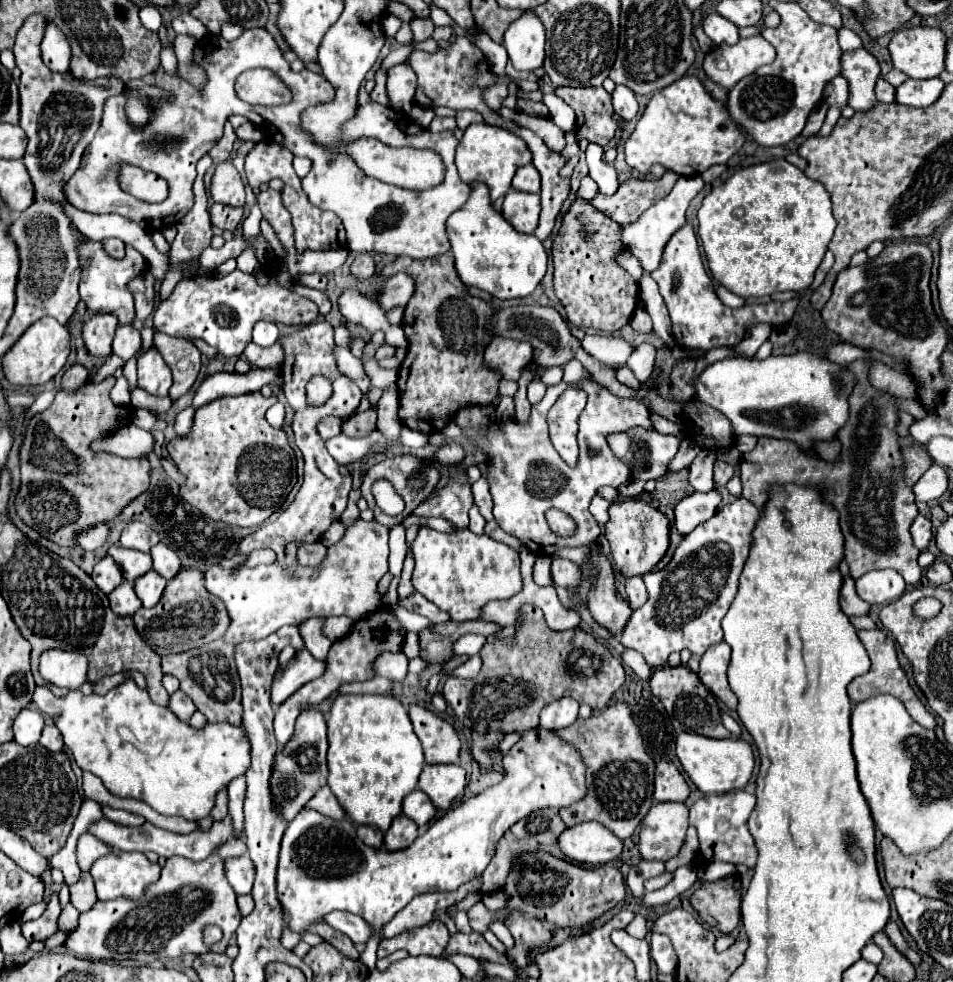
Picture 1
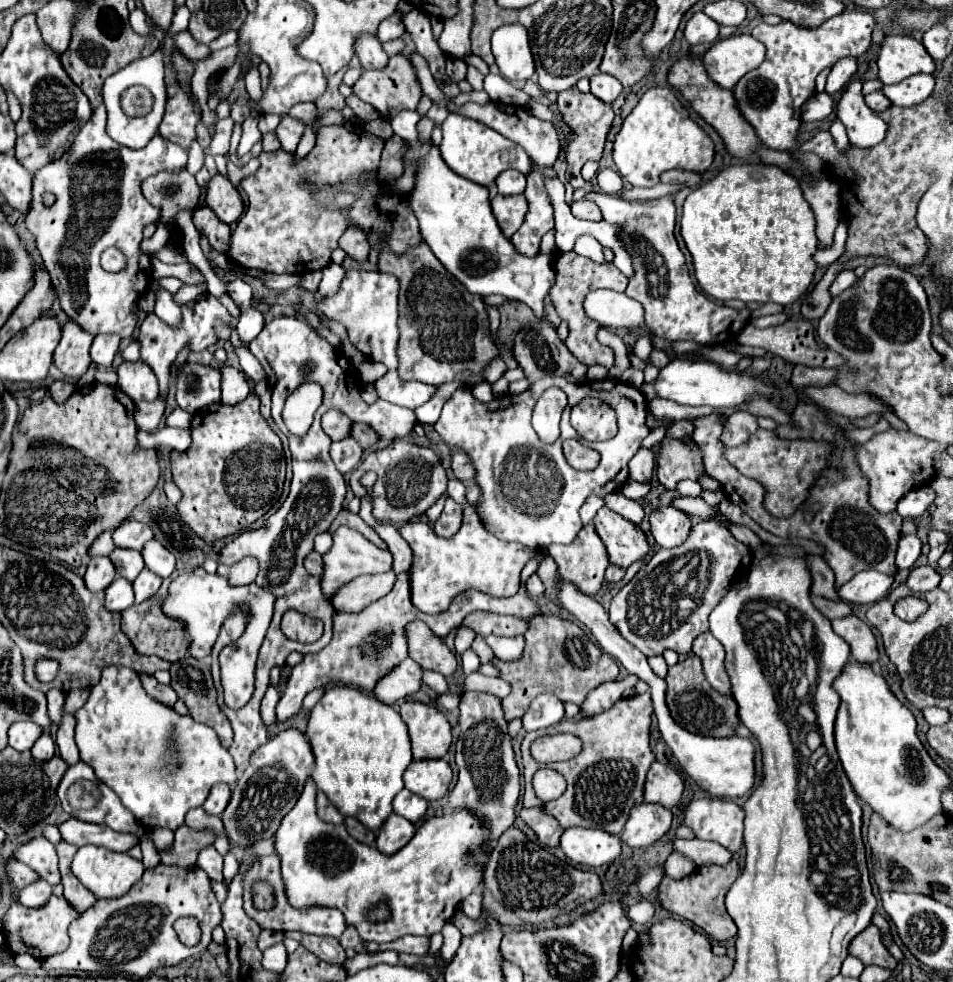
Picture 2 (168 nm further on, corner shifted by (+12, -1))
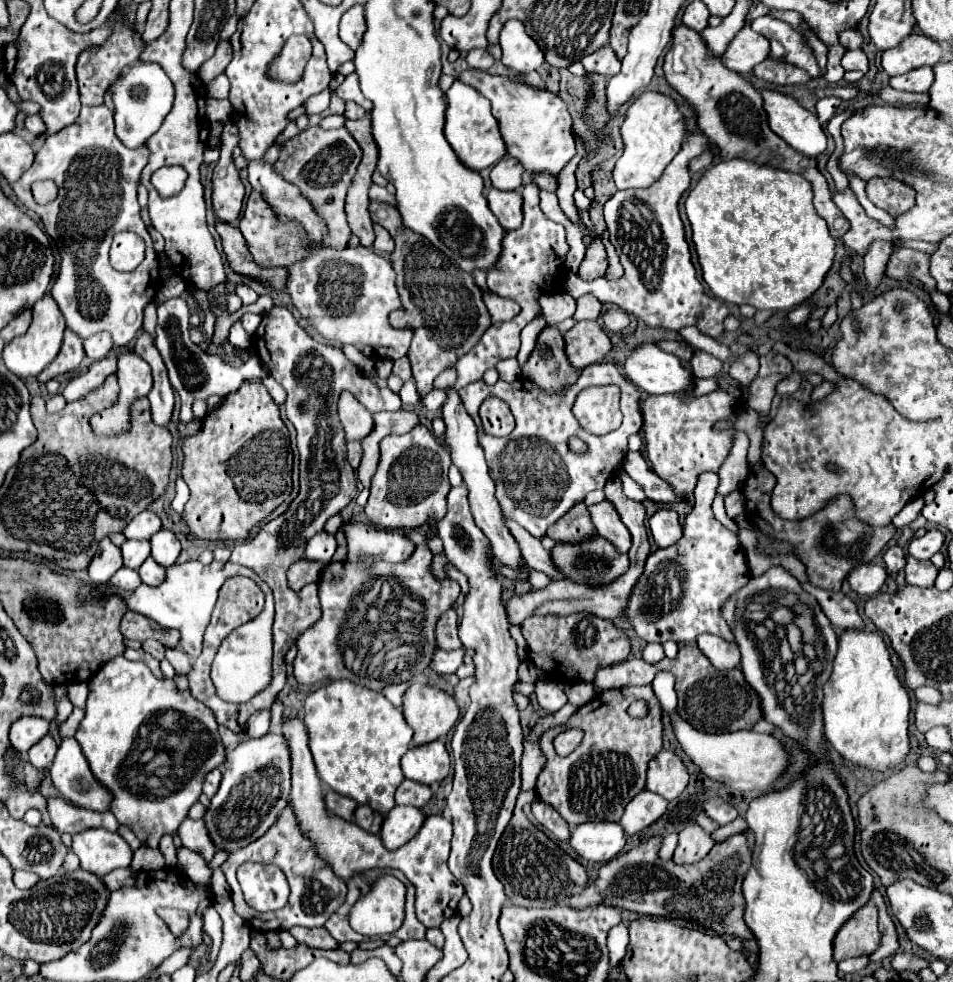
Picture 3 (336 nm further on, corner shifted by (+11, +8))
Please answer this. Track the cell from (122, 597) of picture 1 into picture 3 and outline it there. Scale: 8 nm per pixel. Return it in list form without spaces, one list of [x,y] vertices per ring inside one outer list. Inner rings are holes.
[[[119,568],[115,572],[115,576],[111,578],[111,584],[121,590],[121,592],[133,592],[141,586],[141,578],[137,574],[137,570],[131,570],[131,568]]]

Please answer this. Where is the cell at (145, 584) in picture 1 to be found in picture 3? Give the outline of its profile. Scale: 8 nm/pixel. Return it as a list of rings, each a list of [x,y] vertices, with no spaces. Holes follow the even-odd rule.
[[[151,556],[141,564],[139,576],[147,586],[159,586],[165,580],[165,568],[159,566]]]

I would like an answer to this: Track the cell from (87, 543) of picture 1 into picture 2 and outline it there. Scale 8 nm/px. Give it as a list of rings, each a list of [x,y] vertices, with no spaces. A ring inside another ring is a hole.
[[[104,531],[96,541],[94,545],[90,547],[90,557],[92,555],[110,555],[110,551],[114,551],[114,541],[112,541],[112,533],[110,531]]]

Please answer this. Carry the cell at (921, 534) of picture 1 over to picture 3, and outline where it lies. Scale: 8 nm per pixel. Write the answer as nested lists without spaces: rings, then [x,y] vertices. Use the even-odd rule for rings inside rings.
[[[893,546],[893,548],[889,548],[885,552],[883,560],[887,564],[887,572],[889,574],[893,574],[897,570],[903,570],[903,566],[905,566],[905,550],[901,546]]]

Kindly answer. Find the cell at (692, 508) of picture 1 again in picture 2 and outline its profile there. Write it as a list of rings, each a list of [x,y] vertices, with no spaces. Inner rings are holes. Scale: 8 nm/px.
[[[662,505],[650,515],[650,533],[654,541],[664,549],[674,549],[686,541],[690,527],[692,523],[688,515],[674,509],[672,505]]]

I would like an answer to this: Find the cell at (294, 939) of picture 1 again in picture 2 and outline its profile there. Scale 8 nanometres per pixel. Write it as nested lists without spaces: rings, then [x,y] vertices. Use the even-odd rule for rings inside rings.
[[[262,930],[258,937],[258,947],[261,951],[283,941],[284,934],[278,931]]]

